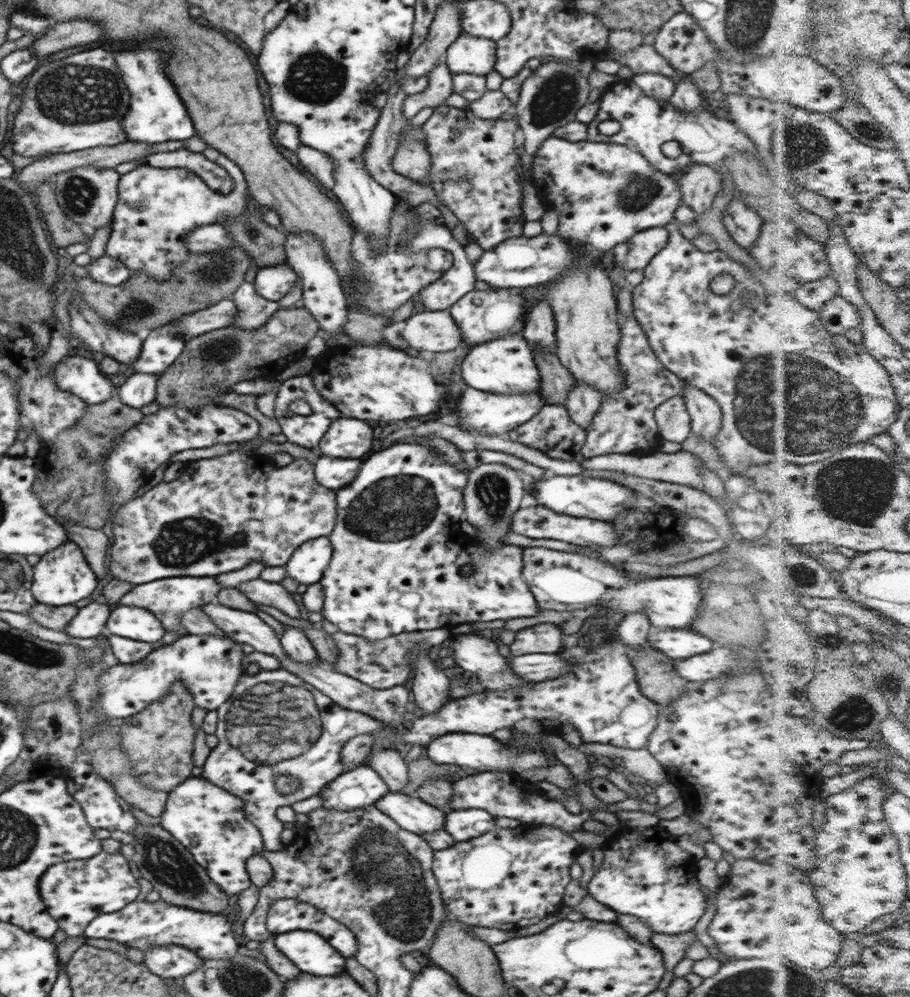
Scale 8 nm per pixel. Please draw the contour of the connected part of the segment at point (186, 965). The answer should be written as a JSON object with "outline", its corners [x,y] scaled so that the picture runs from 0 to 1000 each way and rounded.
{"outline":[[[186,947],[160,952],[157,955],[157,966],[171,979],[197,982],[215,973],[223,962],[205,951]]]}

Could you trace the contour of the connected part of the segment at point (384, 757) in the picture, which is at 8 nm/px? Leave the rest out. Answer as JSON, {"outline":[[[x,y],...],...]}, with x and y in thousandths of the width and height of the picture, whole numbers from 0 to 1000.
{"outline":[[[419,749],[408,756],[405,768],[416,777],[426,792],[431,795],[441,795],[442,790],[448,786],[448,765],[440,759],[434,751]]]}

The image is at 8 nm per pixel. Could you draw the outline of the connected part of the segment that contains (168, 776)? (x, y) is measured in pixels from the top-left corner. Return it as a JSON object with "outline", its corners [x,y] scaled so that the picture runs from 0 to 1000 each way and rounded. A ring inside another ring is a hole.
{"outline":[[[189,686],[187,696],[167,704],[148,718],[136,720],[132,726],[133,742],[137,756],[141,756],[146,776],[163,791],[187,795],[193,788],[204,783],[211,776],[211,749],[215,740],[215,730],[211,726],[210,715],[214,710],[213,701],[200,686]]]}

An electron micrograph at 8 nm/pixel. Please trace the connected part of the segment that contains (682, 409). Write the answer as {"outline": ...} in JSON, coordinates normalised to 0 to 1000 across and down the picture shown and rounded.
{"outline":[[[740,397],[720,409],[720,422],[727,441],[748,445],[759,436],[759,419],[749,397]]]}

